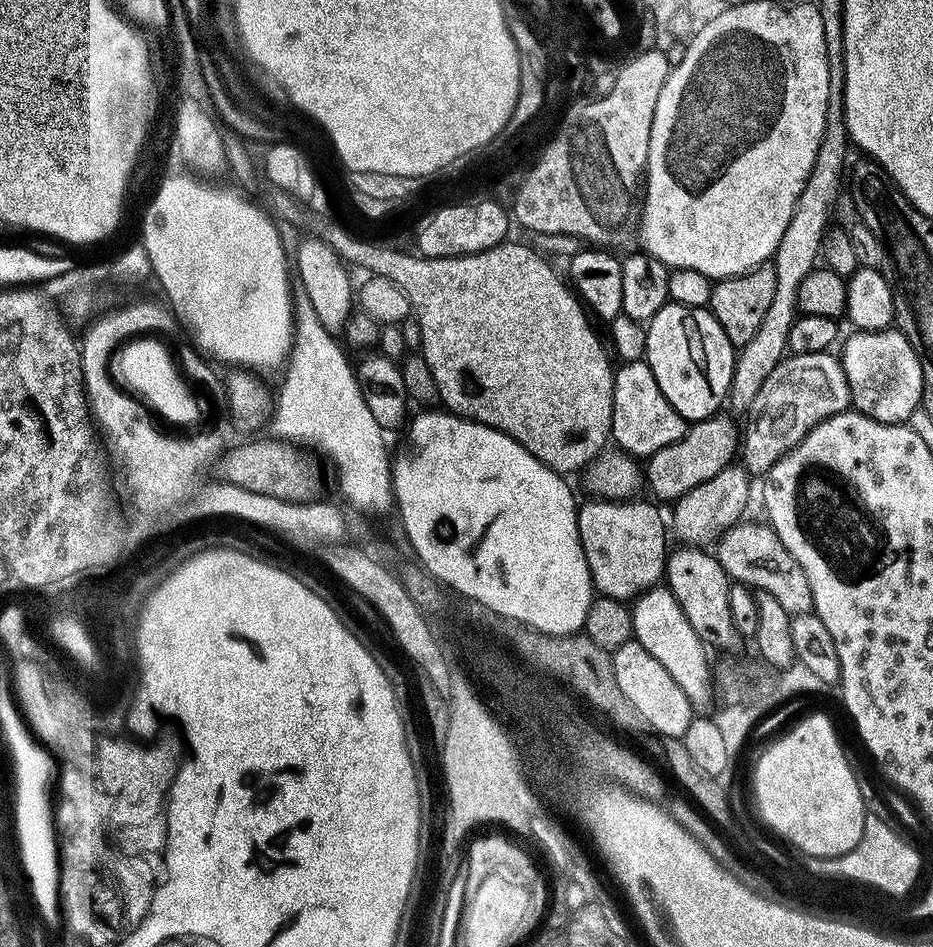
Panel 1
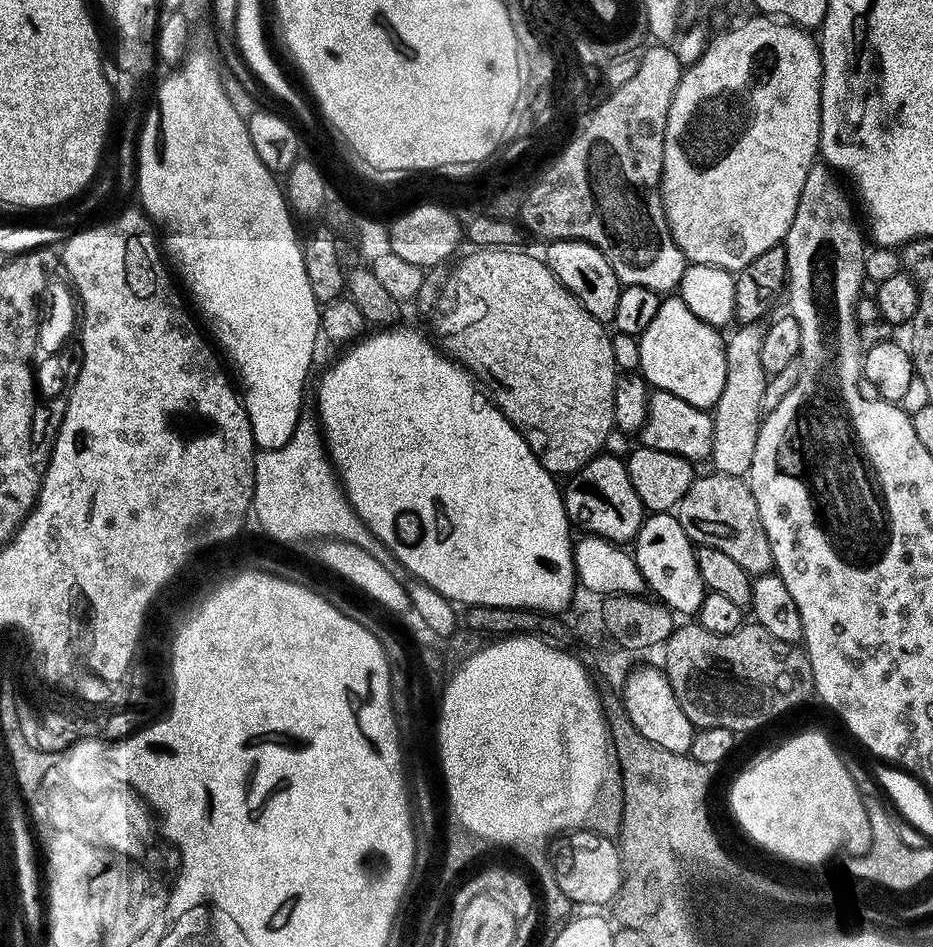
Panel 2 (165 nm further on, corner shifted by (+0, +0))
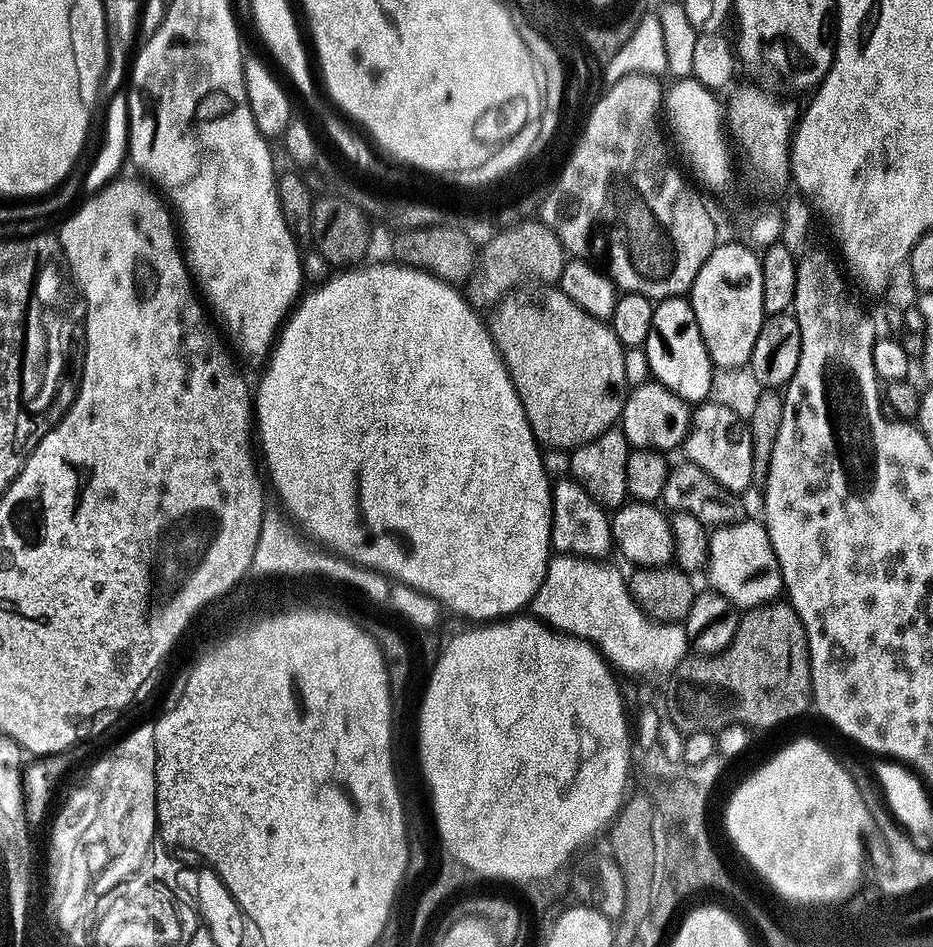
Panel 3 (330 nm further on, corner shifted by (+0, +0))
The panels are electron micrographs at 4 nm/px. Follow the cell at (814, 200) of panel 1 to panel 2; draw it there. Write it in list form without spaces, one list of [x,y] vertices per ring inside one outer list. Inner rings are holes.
[[[763,323],[740,324],[737,332],[727,337],[724,345],[726,354],[726,386],[711,409],[712,454],[710,464],[721,476],[747,477],[754,462],[754,450],[758,446],[758,434],[762,423],[763,395],[769,373],[762,366],[762,342],[768,333]]]

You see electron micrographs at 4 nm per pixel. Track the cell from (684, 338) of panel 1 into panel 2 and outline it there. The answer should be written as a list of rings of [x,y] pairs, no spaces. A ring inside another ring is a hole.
[[[679,298],[661,299],[654,322],[638,337],[639,371],[653,389],[669,392],[695,408],[711,409],[726,386],[725,337],[715,327],[696,317]]]

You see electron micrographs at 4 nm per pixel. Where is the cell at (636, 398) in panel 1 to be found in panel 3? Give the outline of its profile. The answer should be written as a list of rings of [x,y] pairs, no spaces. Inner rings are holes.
[[[704,402],[692,413],[692,427],[682,445],[683,459],[687,463],[702,466],[714,482],[729,488],[731,492],[744,494],[753,487],[754,442],[745,417],[739,416],[726,406]]]

